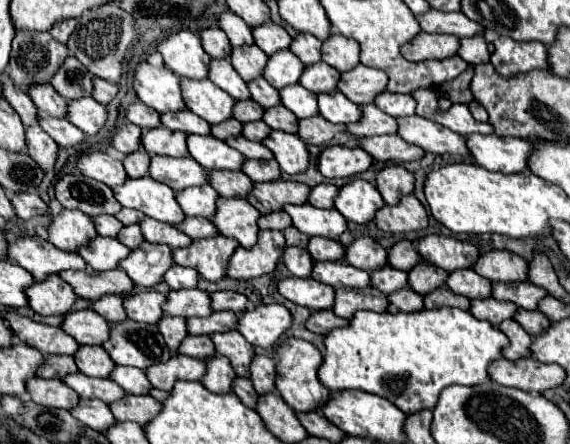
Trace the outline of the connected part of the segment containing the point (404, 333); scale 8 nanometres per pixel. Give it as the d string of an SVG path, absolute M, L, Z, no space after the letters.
M439 308L421 312L399 312L399 314L379 314L369 310L359 310L349 326L335 328L325 336L325 358L319 368L319 380L331 394L343 390L363 390L387 398L405 414L415 414L415 410L433 410L443 388L461 384L477 386L489 378L489 364L503 356L503 348L509 338L489 322L477 320L471 312L459 308Z

